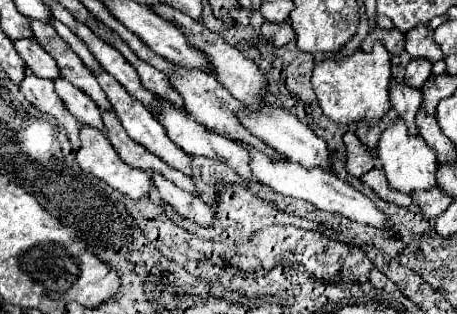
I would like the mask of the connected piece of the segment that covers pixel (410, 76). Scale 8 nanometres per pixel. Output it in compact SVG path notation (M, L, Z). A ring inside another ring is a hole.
M411 60L407 64L407 72L405 72L405 84L411 88L421 88L427 78L431 76L431 62L423 62L423 60Z

